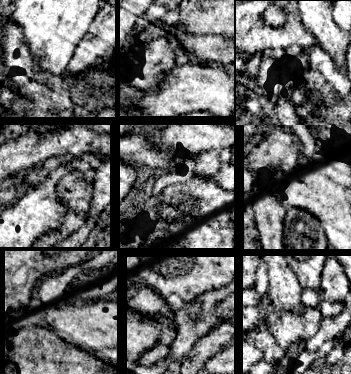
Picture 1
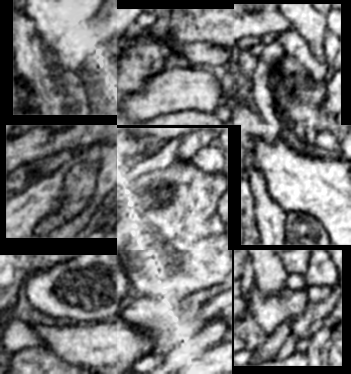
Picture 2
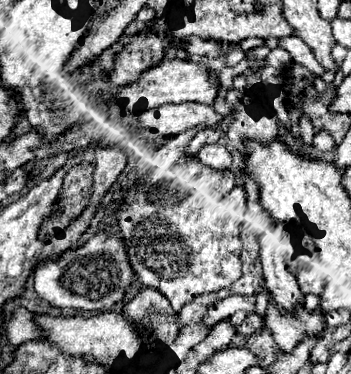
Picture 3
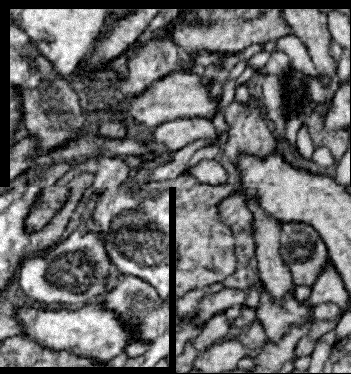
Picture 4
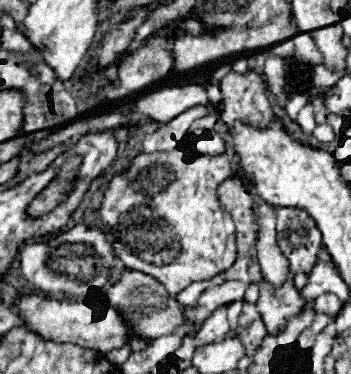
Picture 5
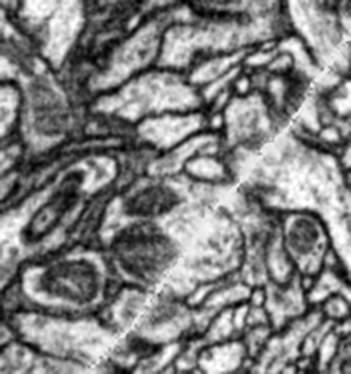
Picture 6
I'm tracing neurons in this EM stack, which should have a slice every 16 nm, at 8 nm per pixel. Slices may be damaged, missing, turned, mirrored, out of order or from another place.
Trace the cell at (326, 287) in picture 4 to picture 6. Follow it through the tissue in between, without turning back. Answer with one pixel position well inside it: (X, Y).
(330, 283)

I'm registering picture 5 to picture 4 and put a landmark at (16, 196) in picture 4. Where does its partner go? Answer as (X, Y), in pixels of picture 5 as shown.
(21, 190)

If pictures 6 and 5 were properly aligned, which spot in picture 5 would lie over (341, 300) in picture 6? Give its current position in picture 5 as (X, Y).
(334, 297)

